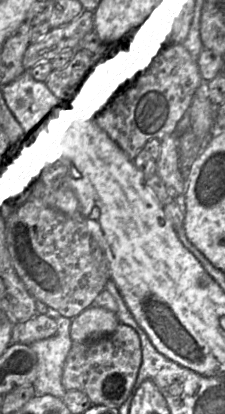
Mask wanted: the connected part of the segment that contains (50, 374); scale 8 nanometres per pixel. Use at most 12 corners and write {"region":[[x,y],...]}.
{"region":[[35,298],[57,321],[53,335],[32,341],[35,395],[62,398],[63,368],[73,343],[72,318]]}

